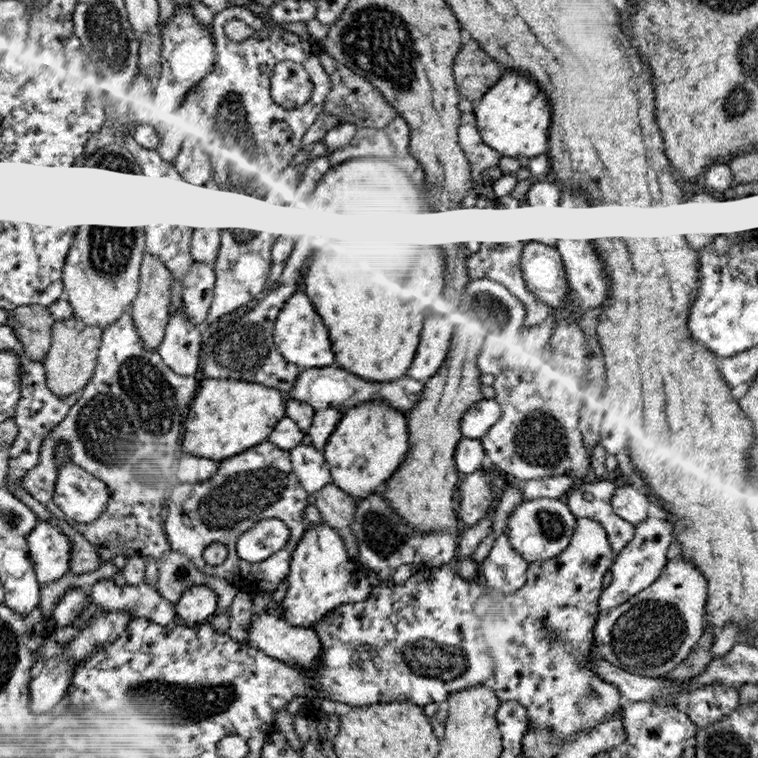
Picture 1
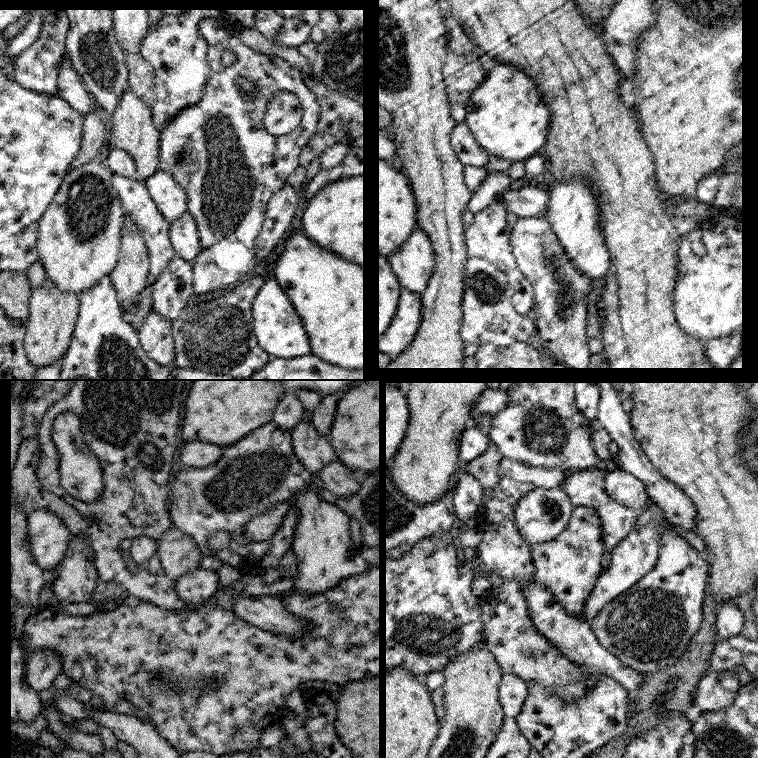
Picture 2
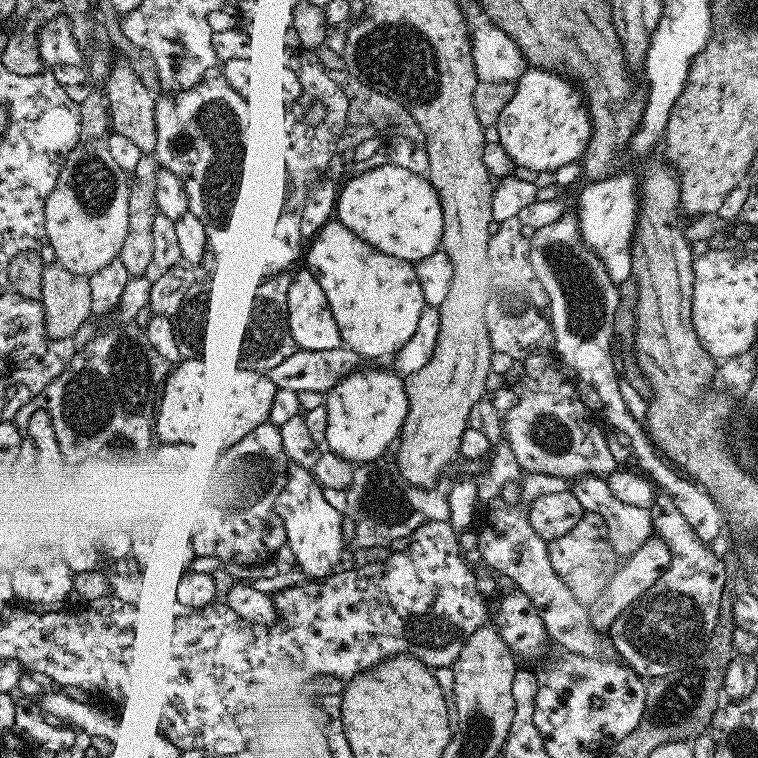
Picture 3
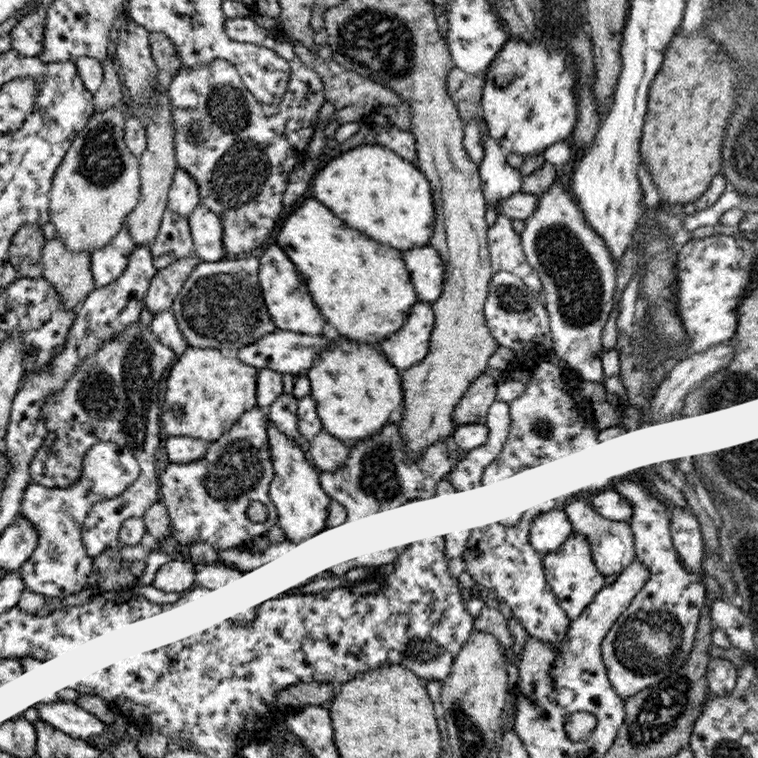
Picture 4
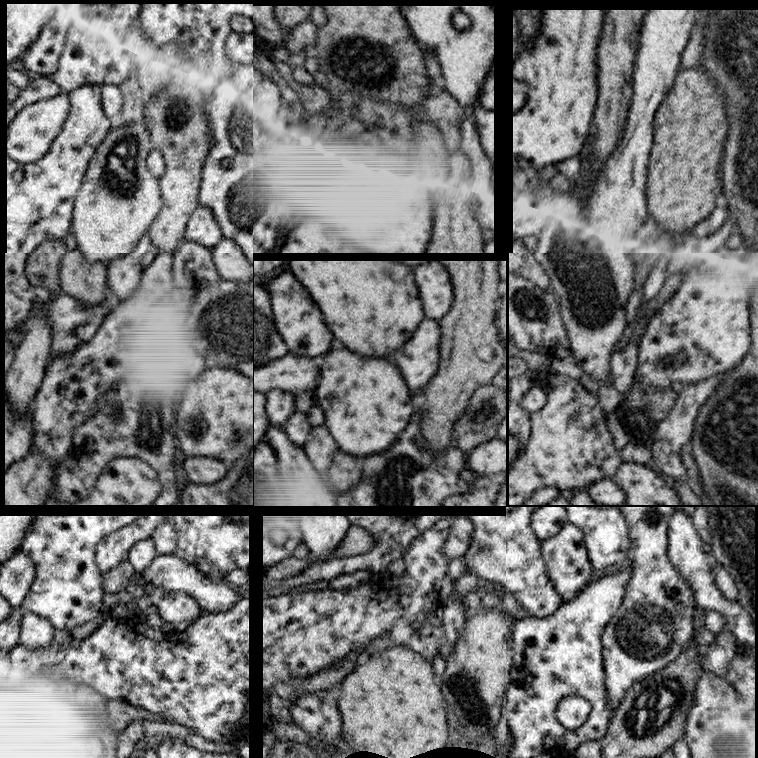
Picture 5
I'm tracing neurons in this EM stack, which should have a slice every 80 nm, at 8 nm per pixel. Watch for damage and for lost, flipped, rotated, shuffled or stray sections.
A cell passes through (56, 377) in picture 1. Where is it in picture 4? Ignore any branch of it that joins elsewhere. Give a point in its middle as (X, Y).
(71, 273)

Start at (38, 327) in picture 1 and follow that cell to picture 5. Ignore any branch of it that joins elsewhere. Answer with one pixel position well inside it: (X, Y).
(44, 260)

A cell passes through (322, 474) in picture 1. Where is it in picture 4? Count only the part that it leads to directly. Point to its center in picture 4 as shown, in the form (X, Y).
(284, 412)

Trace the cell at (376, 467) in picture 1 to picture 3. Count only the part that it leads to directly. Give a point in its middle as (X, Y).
(367, 409)

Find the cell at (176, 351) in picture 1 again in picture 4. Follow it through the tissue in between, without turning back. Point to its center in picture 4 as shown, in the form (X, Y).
(165, 326)

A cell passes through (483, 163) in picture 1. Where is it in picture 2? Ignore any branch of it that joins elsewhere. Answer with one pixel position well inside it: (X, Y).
(468, 151)

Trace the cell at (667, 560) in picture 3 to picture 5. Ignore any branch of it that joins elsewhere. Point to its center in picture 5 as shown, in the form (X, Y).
(562, 656)

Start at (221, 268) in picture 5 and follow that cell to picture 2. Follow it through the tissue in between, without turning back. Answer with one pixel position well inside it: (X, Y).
(184, 236)

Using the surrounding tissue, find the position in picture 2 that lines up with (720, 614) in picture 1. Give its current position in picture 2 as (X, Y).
(719, 605)

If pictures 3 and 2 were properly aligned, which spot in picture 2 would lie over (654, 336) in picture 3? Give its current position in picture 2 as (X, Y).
(633, 323)

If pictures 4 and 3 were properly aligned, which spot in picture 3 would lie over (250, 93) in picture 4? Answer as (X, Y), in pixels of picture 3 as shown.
(240, 105)

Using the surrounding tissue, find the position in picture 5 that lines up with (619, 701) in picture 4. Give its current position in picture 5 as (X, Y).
(615, 687)

